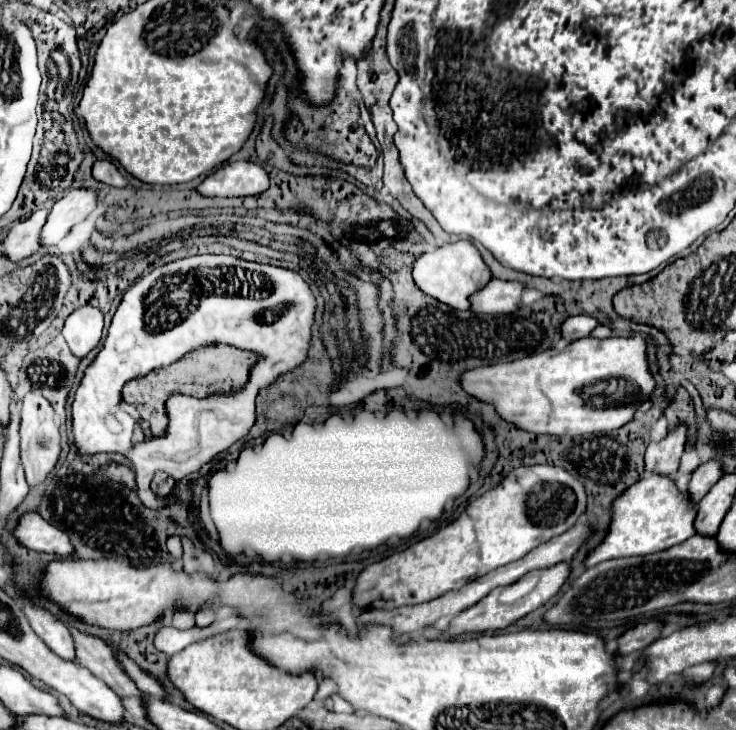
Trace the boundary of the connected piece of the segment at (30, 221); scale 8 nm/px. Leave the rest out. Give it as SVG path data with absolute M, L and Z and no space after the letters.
M34 211L26 221L16 223L10 233L2 239L2 255L12 263L20 263L38 249L38 235L46 223L48 211Z

